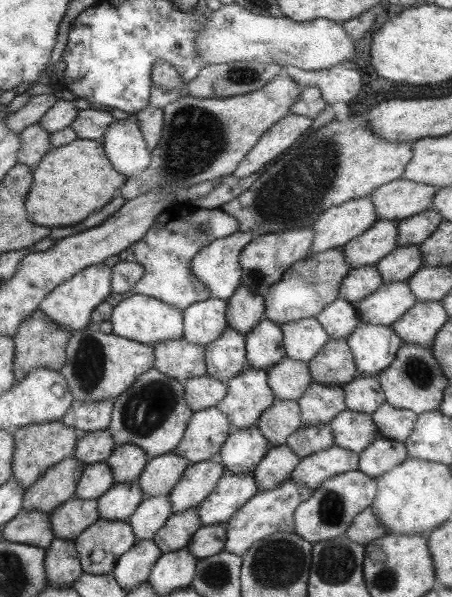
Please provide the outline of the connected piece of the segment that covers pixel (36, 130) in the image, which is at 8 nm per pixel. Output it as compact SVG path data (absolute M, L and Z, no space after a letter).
M32 124L19 133L19 138L21 148L17 155L17 162L34 169L40 163L42 155L51 148L50 134L42 129L40 124Z

